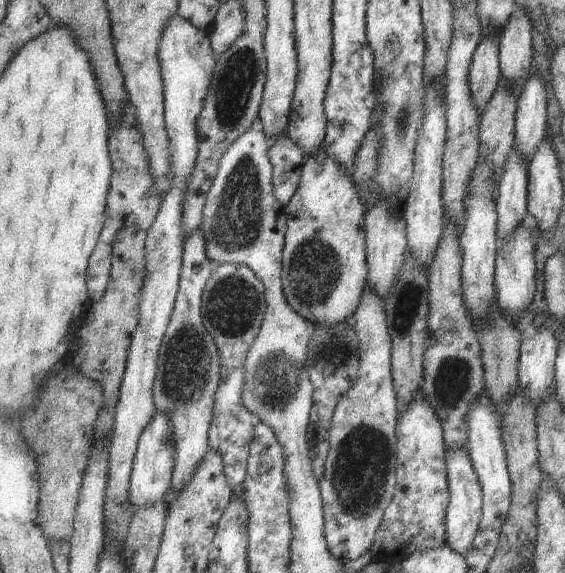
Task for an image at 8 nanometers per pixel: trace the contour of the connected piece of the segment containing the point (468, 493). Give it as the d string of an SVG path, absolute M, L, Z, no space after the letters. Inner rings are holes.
M467 447L460 449L447 449L448 483L451 492L451 503L447 510L447 545L454 551L464 554L471 550L476 529L481 517L482 493L476 473L472 470L470 453Z

